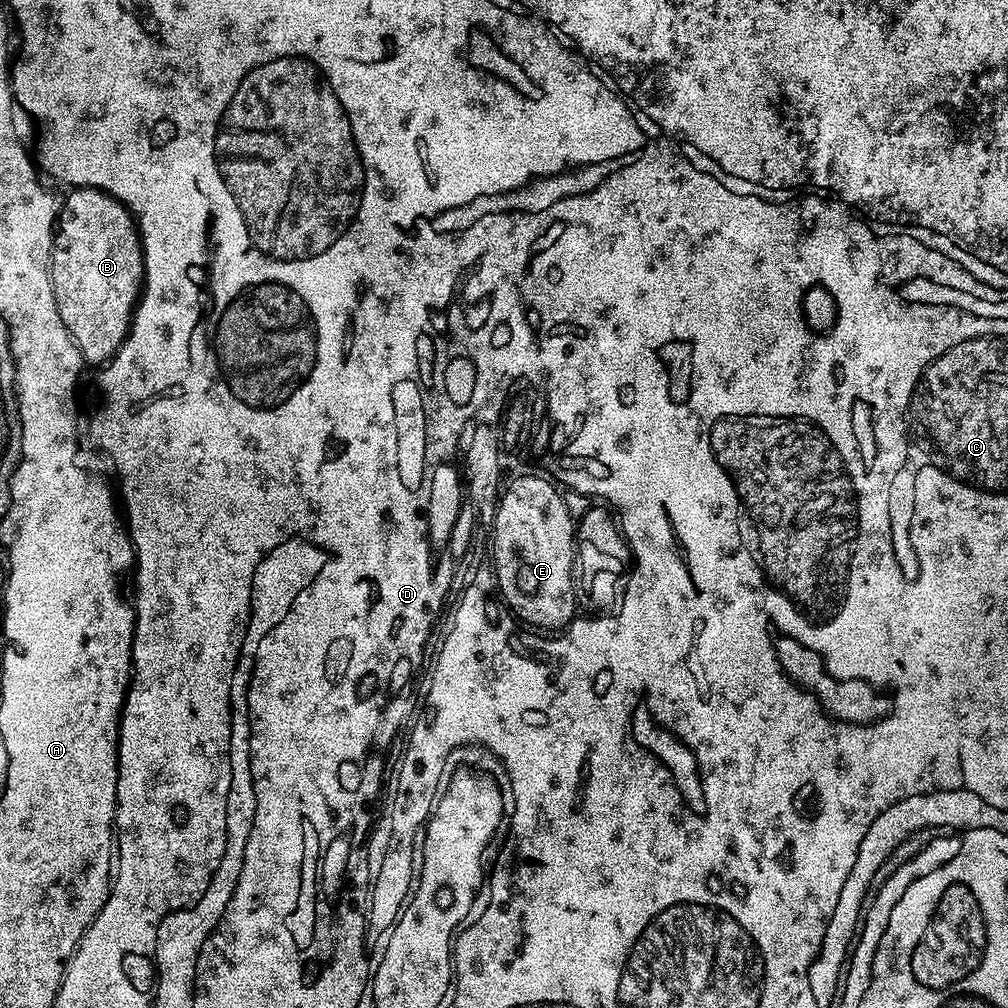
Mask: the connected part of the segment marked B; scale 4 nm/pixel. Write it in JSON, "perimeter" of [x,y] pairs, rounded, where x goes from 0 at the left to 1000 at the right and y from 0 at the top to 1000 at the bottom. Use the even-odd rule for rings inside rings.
{"perimeter":[[[74,186],[68,190],[59,209],[53,231],[51,282],[59,314],[74,337],[80,356],[84,360],[101,363],[114,353],[130,325],[134,305],[142,287],[142,242],[134,215],[118,198],[97,187]]]}

